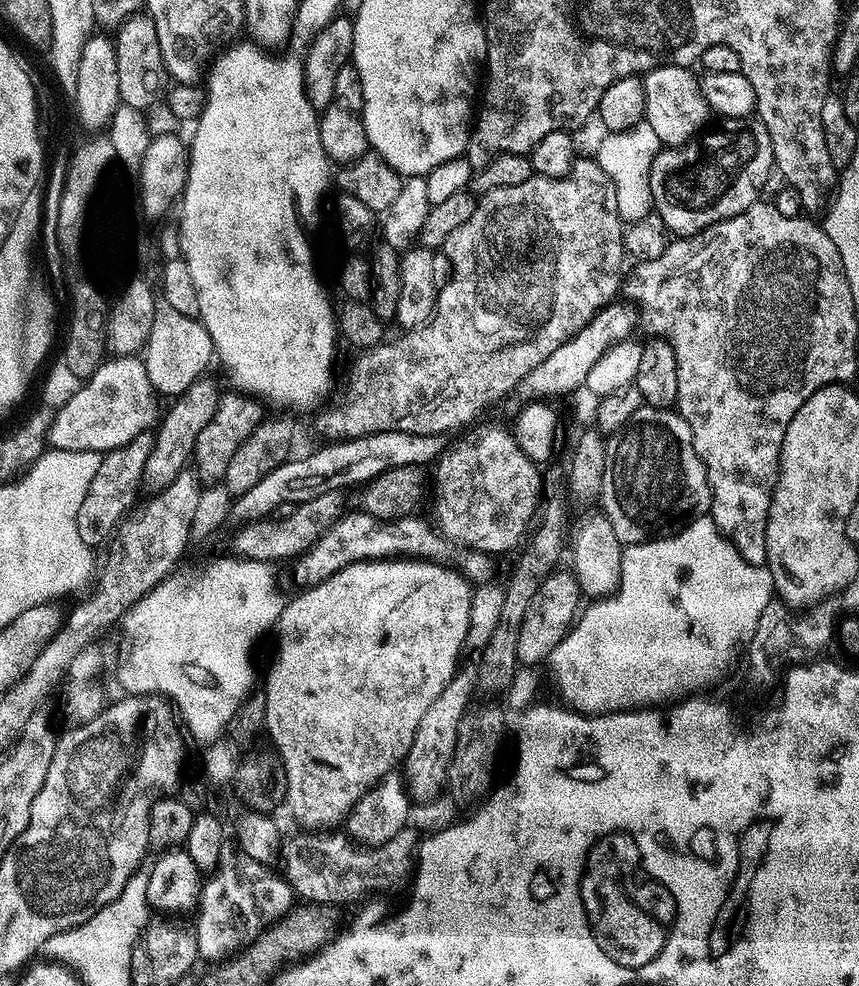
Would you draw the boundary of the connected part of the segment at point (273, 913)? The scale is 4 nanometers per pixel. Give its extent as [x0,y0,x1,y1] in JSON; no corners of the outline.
[194,879,294,962]

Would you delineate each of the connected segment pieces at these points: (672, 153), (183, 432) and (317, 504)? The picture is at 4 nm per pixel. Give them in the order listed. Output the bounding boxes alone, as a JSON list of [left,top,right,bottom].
[[650,115,773,237],[144,378,222,490],[232,491,346,564]]

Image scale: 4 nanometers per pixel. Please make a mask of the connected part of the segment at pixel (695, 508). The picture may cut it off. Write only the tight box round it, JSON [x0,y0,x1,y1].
[598,408,712,545]

